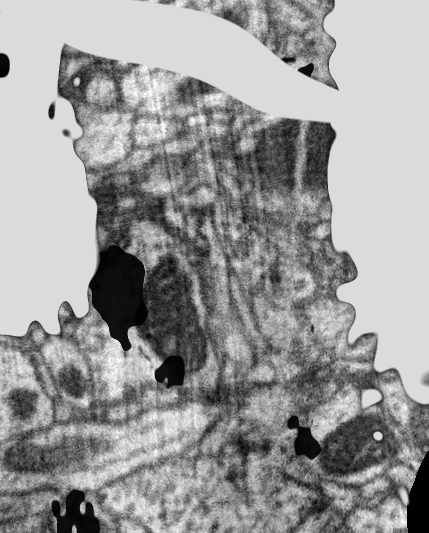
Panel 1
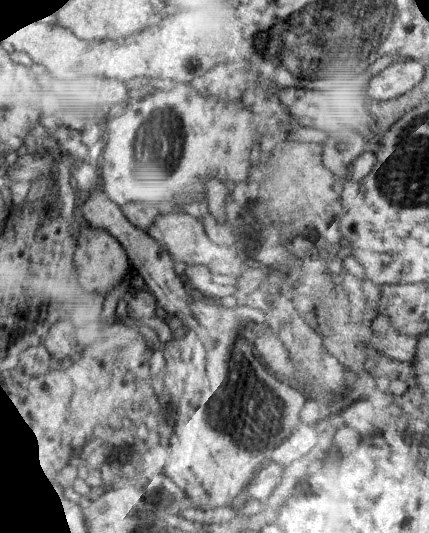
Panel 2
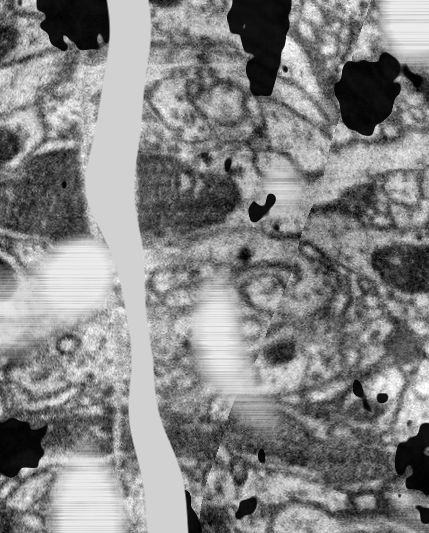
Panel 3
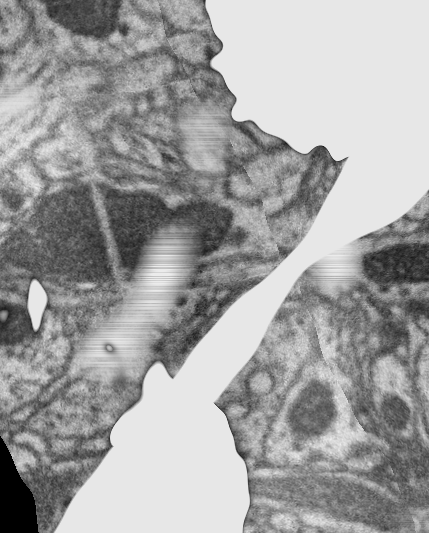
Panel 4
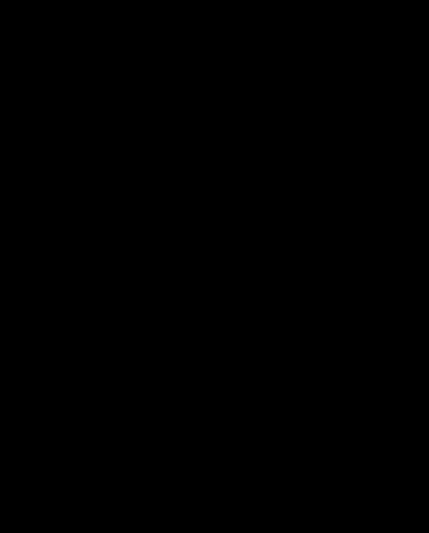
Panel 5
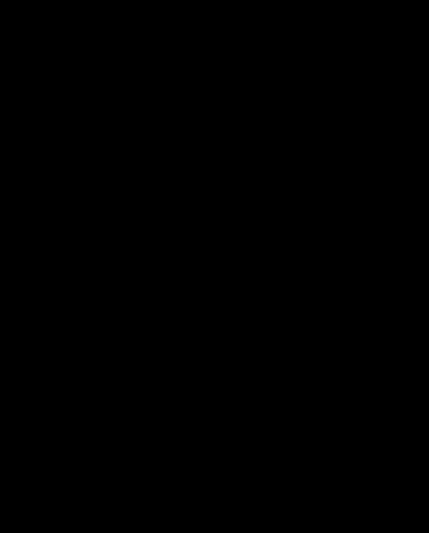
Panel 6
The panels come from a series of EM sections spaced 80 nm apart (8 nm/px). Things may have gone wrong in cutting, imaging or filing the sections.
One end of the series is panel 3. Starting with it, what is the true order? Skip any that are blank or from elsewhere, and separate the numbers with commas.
3, 4, 1, 2

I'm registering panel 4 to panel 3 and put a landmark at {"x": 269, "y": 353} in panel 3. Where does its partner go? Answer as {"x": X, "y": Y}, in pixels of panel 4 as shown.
{"x": 305, "y": 418}

